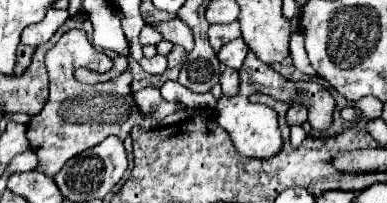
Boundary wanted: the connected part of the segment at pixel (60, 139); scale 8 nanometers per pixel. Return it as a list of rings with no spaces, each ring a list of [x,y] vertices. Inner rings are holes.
[[[68,30],[60,38],[60,42],[48,50],[46,66],[50,74],[50,98],[44,104],[42,112],[30,118],[26,130],[30,148],[38,156],[38,166],[34,168],[36,172],[56,176],[72,156],[84,152],[86,148],[92,148],[94,144],[100,144],[104,138],[112,134],[124,140],[130,134],[132,126],[142,126],[146,130],[160,126],[160,124],[150,124],[150,120],[142,120],[142,116],[138,116],[138,108],[134,108],[134,100],[130,100],[130,92],[132,92],[130,72],[124,72],[118,78],[94,86],[86,86],[74,78],[76,68],[108,72],[112,64],[114,64],[112,58],[106,56],[102,50],[96,50],[90,44],[86,32],[82,30]],[[60,104],[62,104],[62,112],[60,112]]]

